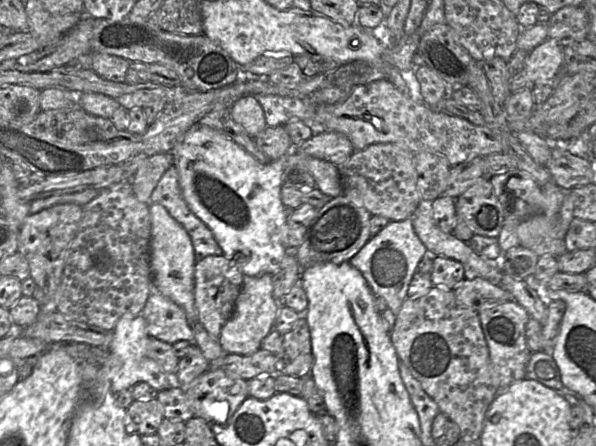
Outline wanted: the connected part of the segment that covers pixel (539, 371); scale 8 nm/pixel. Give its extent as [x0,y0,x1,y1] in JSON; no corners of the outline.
[526,352,578,403]

